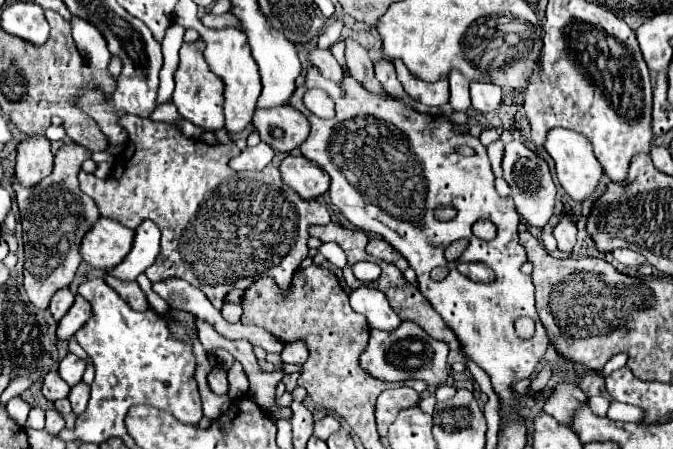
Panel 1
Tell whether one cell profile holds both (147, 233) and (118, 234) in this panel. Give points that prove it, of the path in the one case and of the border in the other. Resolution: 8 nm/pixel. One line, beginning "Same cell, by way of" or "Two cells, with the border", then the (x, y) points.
Two cells, with the border (106, 270), (115, 268), (127, 257), (133, 246), (135, 229)

